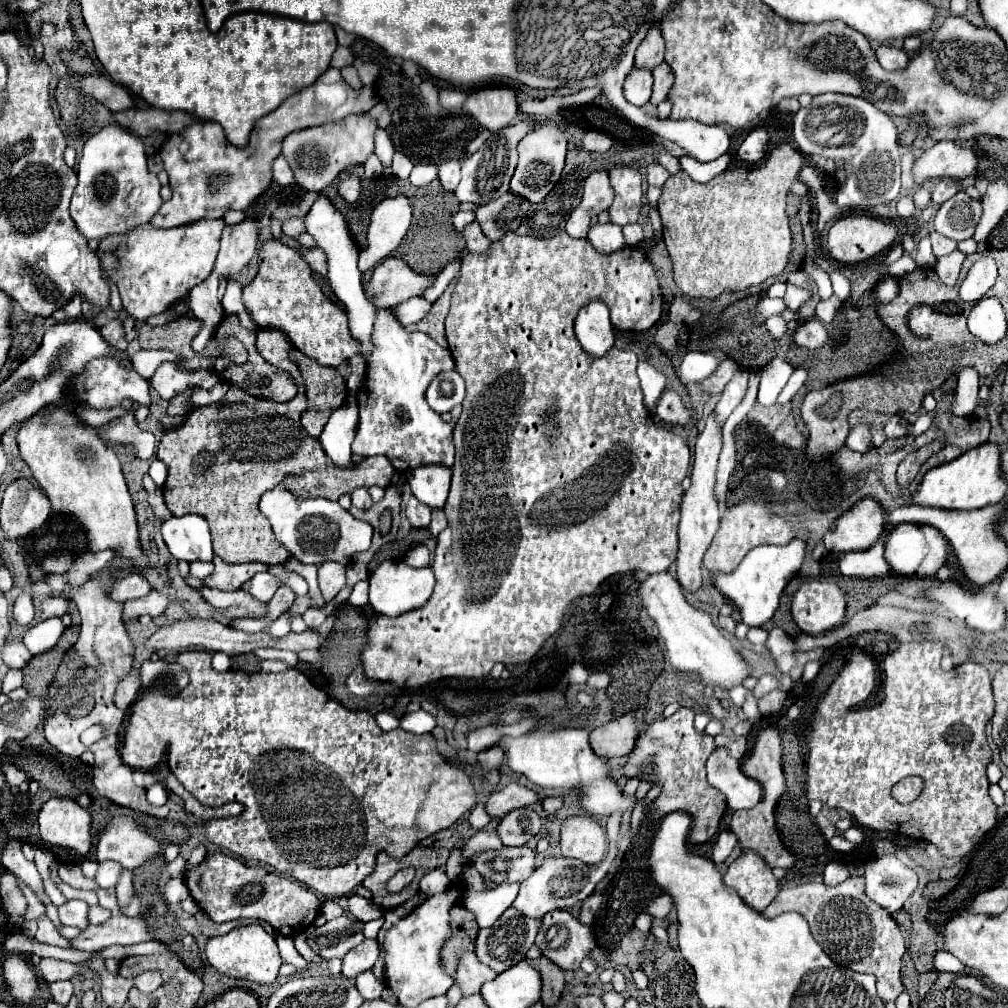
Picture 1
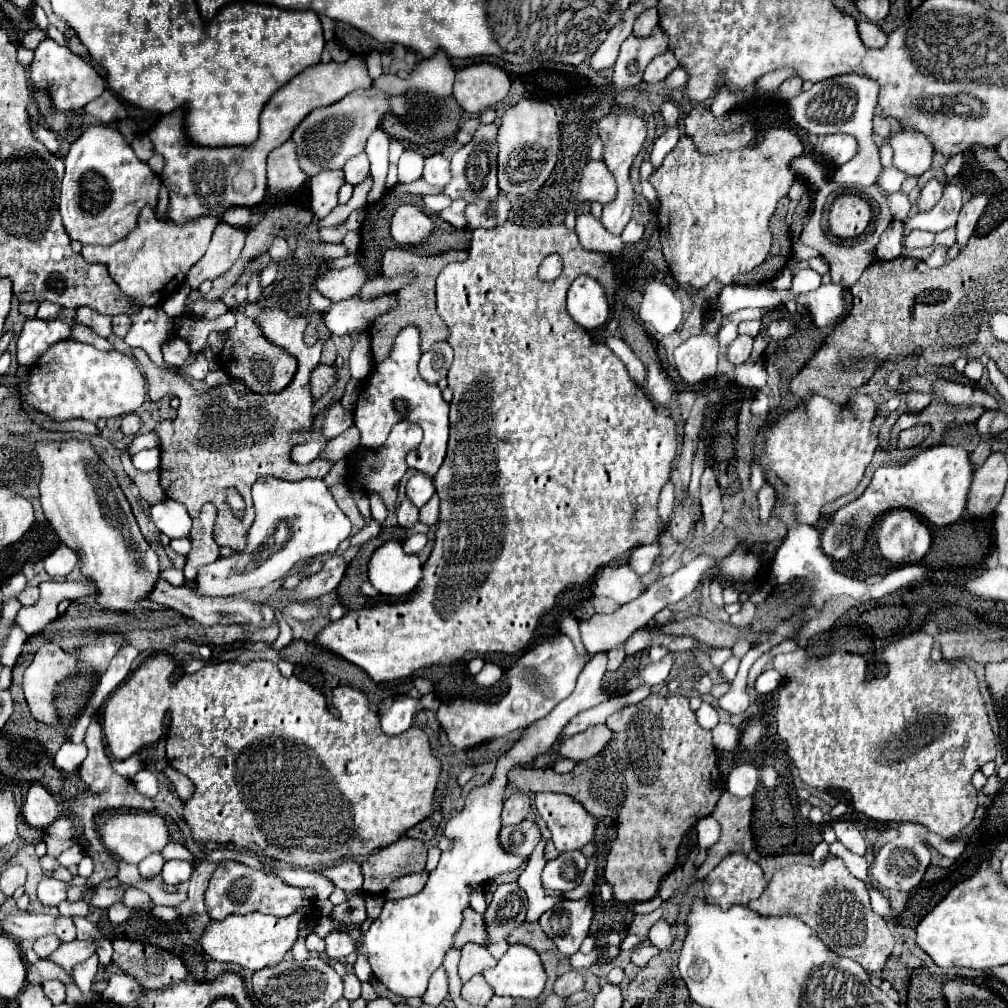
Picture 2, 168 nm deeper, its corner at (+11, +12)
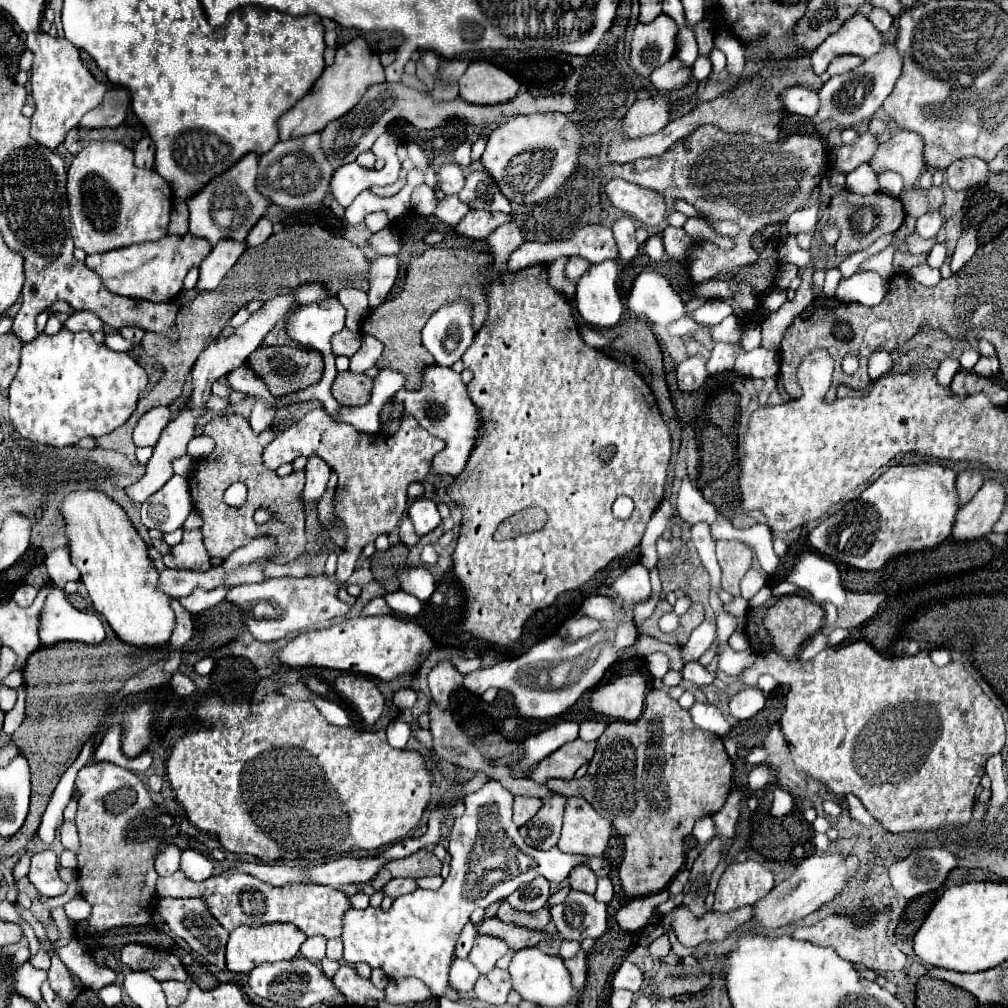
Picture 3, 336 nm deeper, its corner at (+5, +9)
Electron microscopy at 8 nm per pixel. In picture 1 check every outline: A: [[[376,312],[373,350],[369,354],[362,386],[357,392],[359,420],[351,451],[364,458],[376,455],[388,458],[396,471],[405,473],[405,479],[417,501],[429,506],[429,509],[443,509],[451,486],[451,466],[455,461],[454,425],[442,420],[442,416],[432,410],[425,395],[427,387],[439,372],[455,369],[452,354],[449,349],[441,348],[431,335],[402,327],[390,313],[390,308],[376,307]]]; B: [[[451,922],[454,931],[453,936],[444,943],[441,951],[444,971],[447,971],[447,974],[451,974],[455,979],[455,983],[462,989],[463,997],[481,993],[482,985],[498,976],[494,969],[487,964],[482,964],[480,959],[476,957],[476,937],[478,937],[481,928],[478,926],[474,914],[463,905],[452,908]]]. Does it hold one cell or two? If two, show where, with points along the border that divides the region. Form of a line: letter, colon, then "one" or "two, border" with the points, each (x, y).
A: two, border (450, 468), (446, 465), (426, 464), (404, 472)
B: two, border (474, 952), (468, 951), (459, 959), (454, 977)

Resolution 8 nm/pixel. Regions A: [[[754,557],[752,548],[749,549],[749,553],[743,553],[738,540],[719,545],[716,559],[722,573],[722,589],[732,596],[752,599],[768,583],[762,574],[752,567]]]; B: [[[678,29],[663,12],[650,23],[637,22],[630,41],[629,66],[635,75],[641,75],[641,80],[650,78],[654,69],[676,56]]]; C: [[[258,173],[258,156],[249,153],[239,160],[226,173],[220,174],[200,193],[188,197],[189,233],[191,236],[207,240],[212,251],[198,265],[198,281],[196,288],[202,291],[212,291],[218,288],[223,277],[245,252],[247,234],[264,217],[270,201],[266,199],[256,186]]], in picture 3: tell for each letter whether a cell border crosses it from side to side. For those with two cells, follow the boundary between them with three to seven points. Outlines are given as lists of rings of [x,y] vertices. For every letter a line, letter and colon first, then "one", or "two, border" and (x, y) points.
A: two, border (752, 567), (739, 582), (740, 595)
B: one
C: two, border (243, 242), (221, 239), (214, 245), (214, 248)

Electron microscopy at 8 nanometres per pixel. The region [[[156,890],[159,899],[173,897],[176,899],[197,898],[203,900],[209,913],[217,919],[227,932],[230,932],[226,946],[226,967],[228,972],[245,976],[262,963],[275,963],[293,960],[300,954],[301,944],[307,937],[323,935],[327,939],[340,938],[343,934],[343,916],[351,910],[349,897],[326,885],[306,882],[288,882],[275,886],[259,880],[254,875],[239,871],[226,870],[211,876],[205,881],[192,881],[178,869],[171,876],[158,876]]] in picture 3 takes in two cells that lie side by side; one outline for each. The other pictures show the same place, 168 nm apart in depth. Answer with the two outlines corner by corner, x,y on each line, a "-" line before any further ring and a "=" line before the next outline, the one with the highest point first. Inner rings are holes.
178,869
171,876
158,876
156,890
159,899
197,898
203,900
209,913
227,932
237,927
259,927
272,923
292,923
307,937
323,935
327,939
340,938
343,934
343,916
351,910
349,897
326,885
306,882
288,882
275,886
259,880
254,875
226,870
205,881
192,881
=
272,923
259,927
237,927
230,932
226,946
226,967
228,972
245,976
262,963
293,960
300,954
301,944
307,936
292,923

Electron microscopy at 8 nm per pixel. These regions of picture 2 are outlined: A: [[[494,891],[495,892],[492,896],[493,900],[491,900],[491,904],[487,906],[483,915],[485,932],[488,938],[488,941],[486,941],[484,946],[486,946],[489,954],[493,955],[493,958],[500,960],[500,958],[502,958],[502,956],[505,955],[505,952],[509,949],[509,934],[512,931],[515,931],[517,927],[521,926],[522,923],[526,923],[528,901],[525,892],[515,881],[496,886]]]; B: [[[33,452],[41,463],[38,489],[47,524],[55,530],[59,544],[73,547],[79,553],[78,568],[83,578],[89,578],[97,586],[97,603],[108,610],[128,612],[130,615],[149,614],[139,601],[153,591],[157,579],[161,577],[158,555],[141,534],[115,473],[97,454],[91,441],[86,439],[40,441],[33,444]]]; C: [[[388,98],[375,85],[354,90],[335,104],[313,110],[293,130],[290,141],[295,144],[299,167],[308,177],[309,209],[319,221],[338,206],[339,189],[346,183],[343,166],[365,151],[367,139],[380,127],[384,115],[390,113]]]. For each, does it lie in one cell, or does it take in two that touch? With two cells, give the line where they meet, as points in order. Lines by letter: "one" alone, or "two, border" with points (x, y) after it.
A: one
B: one
C: two, border (342, 169), (322, 170), (308, 179)

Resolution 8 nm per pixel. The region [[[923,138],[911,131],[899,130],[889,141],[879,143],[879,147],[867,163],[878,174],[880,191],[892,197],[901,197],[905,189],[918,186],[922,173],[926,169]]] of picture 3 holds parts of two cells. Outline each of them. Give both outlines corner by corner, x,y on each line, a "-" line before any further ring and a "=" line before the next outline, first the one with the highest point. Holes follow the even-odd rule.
899,130
879,147
867,163
875,174
894,171
903,178
904,188
918,186
926,169
923,138
911,131
=
894,171
878,173
880,191
892,197
901,197
903,195
904,182
903,178

